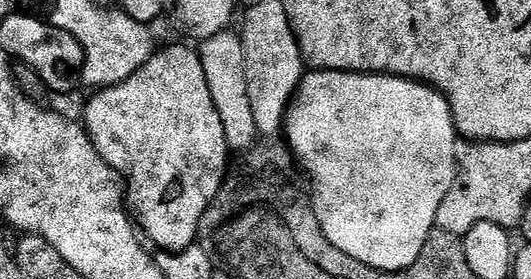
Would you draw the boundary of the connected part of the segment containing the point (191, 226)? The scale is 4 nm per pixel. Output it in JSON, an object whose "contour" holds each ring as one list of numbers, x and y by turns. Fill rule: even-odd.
{"contour":[[187,47,156,50,132,79,116,87,104,87,92,95,95,96,87,107,85,130,91,136,97,153,101,153,104,161,125,184,125,199,138,230,144,236,147,234,156,243,156,248,164,252,186,250,196,242,202,217,229,174,225,129,221,125,217,105,213,105,200,56]]}

